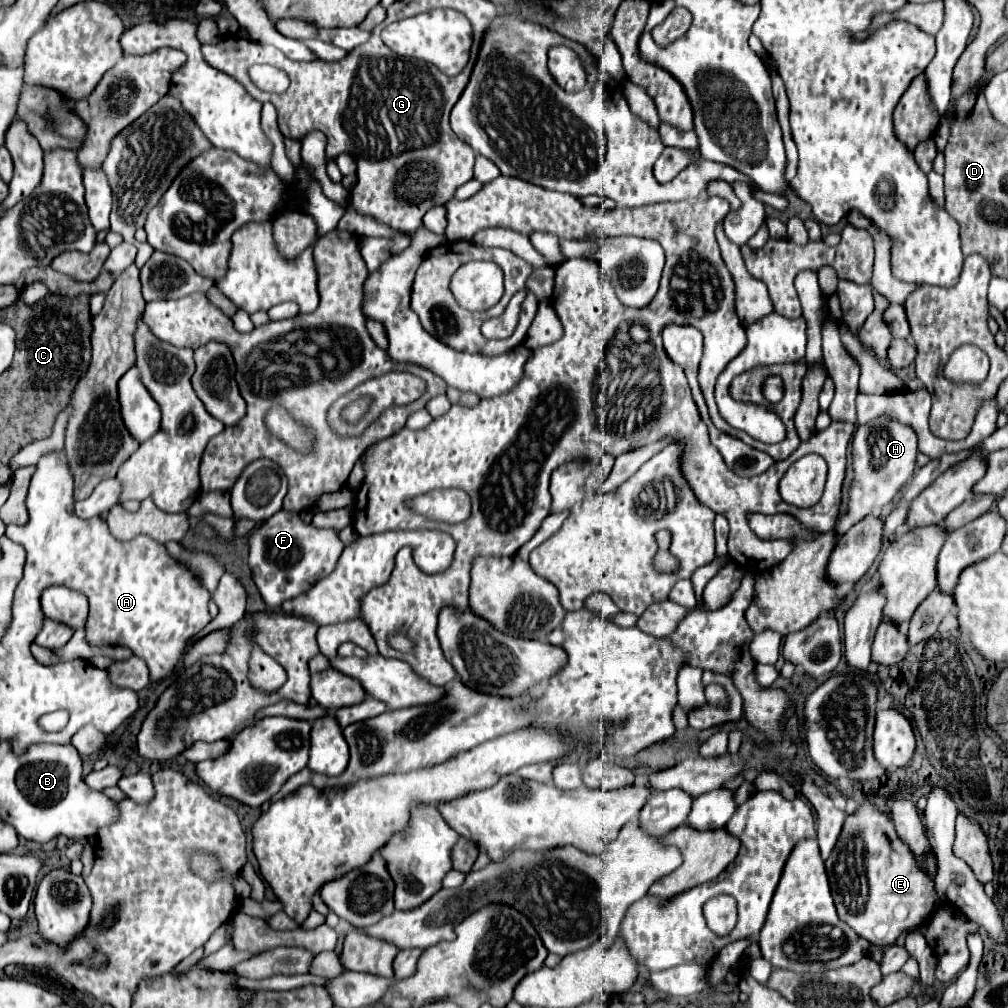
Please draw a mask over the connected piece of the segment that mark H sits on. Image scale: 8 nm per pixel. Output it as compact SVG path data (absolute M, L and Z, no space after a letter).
M878 418L870 424L858 426L854 440L852 440L854 480L848 492L848 510L846 510L846 516L838 520L836 526L844 528L846 532L852 524L860 522L864 516L892 502L894 496L900 492L900 488L912 478L916 454L918 454L916 434L910 426L892 422L888 418Z

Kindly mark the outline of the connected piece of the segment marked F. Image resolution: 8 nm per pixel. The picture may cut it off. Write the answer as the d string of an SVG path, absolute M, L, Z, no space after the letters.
M280 510L272 518L268 518L258 530L254 530L248 538L250 542L250 568L252 576L262 576L264 602L268 608L280 608L286 600L292 600L304 592L308 592L314 582L326 578L342 554L344 546L338 538L336 530L322 530L308 526L300 520L298 512Z

